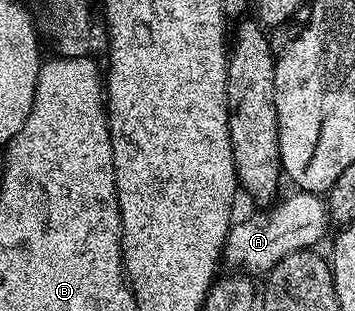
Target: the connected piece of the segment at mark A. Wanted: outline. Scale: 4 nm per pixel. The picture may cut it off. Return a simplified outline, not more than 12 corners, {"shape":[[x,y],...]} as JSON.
{"shape":[[301,191],[231,224],[225,264],[265,275],[332,229]]}

